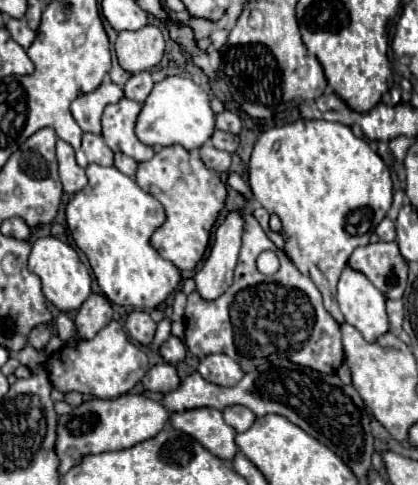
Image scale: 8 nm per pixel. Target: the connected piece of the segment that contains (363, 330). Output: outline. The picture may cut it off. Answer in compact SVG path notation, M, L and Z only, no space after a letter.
M343 269L337 285L337 301L345 321L353 325L369 343L375 343L389 331L385 313L385 295L359 271Z

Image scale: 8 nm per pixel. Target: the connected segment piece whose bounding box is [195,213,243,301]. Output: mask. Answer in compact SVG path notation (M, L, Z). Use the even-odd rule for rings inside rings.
M229 213L227 219L215 231L215 243L203 269L195 275L197 293L205 301L215 301L233 283L233 271L237 265L241 249L243 217L239 213Z

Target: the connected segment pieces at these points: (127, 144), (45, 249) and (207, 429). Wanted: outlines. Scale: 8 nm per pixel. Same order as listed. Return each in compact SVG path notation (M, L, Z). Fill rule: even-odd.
M123 97L115 105L107 105L103 113L103 139L111 151L121 151L135 161L147 161L155 155L153 147L143 145L135 135L135 121L141 113L141 103Z
M43 237L33 243L29 255L29 271L41 279L45 299L53 303L59 311L77 311L83 301L91 295L91 275L81 263L79 253L57 237Z
M195 409L171 415L171 425L187 435L199 439L215 457L233 461L237 455L235 429L229 427L223 419L223 413L217 409Z

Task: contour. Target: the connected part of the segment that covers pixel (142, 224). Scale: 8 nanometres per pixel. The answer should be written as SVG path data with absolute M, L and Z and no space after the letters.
M91 163L85 171L89 177L87 187L75 193L67 205L67 227L77 247L87 255L95 279L111 303L133 309L157 309L181 283L181 271L171 261L163 259L149 243L151 235L165 223L163 205L151 193L143 191L133 177L123 175L115 167L101 167Z

